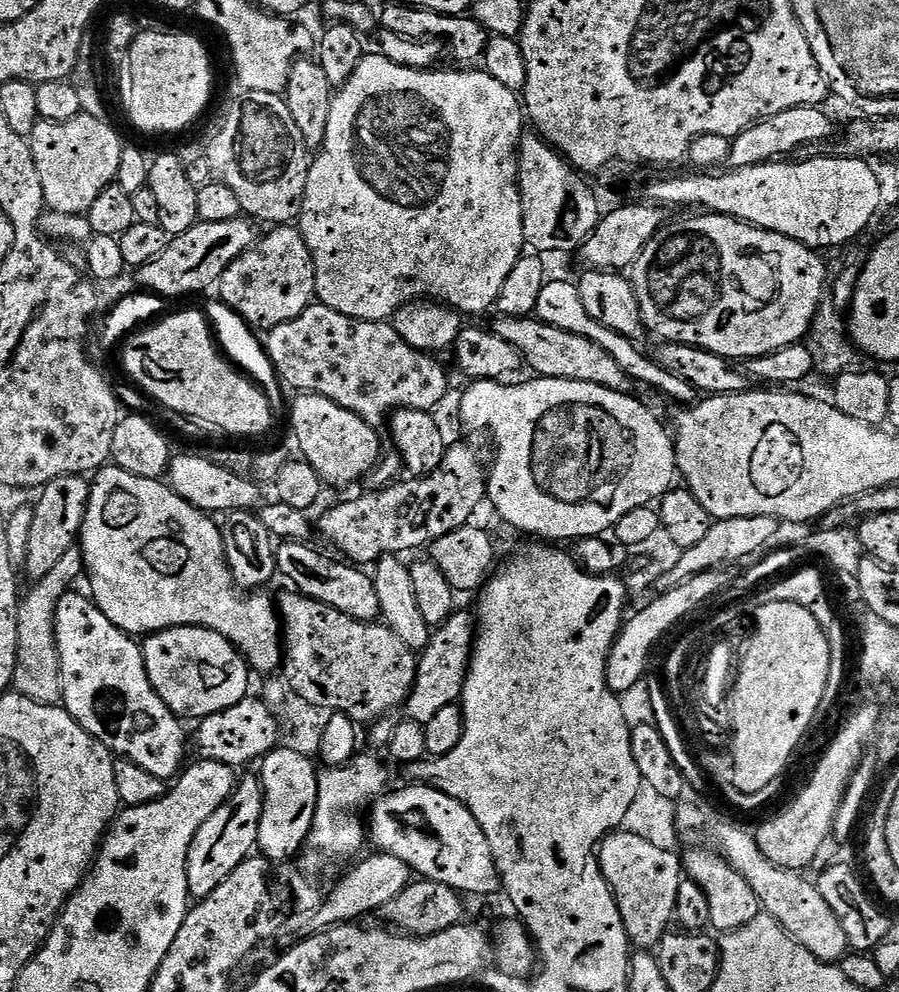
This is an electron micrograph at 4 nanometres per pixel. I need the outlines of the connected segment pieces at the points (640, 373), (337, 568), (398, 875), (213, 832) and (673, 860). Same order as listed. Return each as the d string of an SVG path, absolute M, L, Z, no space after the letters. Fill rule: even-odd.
M546 279L541 288L541 293L538 294L534 316L546 326L554 326L558 330L578 334L582 338L605 348L614 358L614 362L618 362L618 366L622 366L622 370L631 381L636 382L638 380L642 384L649 384L650 387L657 388L660 392L665 392L670 399L677 400L680 406L691 406L697 403L697 390L693 384L686 382L686 378L666 370L659 359L651 360L646 353L639 352L636 349L638 347L637 341L626 338L622 334L602 326L594 318L590 318L590 314L586 311L586 305L582 303L579 283L572 281L571 284L568 280Z
M288 540L281 543L276 551L276 566L279 575L292 582L291 585L304 596L336 608L348 617L364 623L377 621L380 616L380 603L371 575L345 561L332 560L310 546L299 541Z
M387 854L375 855L365 855L337 883L323 906L316 909L314 919L320 923L320 926L335 926L345 922L356 922L364 918L360 916L366 915L367 912L379 913L391 900L398 898L398 894L402 894L404 888L408 887L414 873L406 862Z
M241 779L226 803L218 806L214 814L198 830L188 855L188 894L192 898L205 898L239 866L249 859L257 847L259 822L263 814L263 794L259 779Z
M617 830L600 841L598 859L622 914L631 947L636 950L655 949L669 931L668 923L671 925L674 920L678 886L682 879L681 857L675 851L657 848L638 834Z

